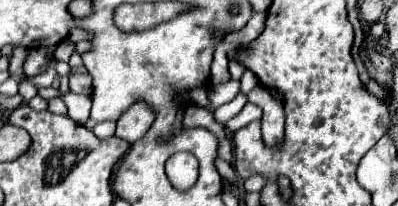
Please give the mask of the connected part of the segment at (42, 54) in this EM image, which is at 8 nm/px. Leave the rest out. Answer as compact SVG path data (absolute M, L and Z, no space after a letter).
M54 47L32 49L32 51L28 53L26 61L24 61L24 75L26 75L26 77L36 77L36 75L40 75L40 73L46 69L46 65L48 65L46 57L48 57L52 51L54 51Z

